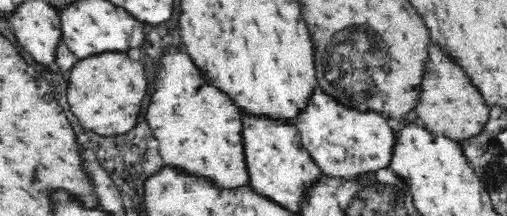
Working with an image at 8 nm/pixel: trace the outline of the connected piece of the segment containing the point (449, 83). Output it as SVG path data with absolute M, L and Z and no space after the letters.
M430 40L426 66L422 70L422 81L420 84L417 105L415 109L418 119L432 132L441 132L450 138L461 141L468 136L478 134L486 122L488 122L490 110L476 88L476 84L466 76L466 72L448 56L444 50Z

